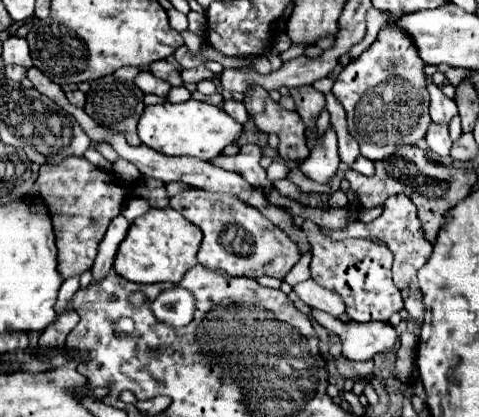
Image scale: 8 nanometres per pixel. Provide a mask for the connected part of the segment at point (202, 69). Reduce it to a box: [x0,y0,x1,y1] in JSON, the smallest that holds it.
[180,64,214,84]

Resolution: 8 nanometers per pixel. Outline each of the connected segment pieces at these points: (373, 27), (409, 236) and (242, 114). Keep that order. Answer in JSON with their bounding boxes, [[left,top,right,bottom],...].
[[349,7,389,59],[321,195,433,319],[223,99,249,123]]

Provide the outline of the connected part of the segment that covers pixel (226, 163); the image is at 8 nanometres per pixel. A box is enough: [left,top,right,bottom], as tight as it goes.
[213,145,273,193]

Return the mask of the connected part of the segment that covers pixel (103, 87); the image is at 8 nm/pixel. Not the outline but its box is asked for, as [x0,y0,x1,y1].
[85,75,145,145]

